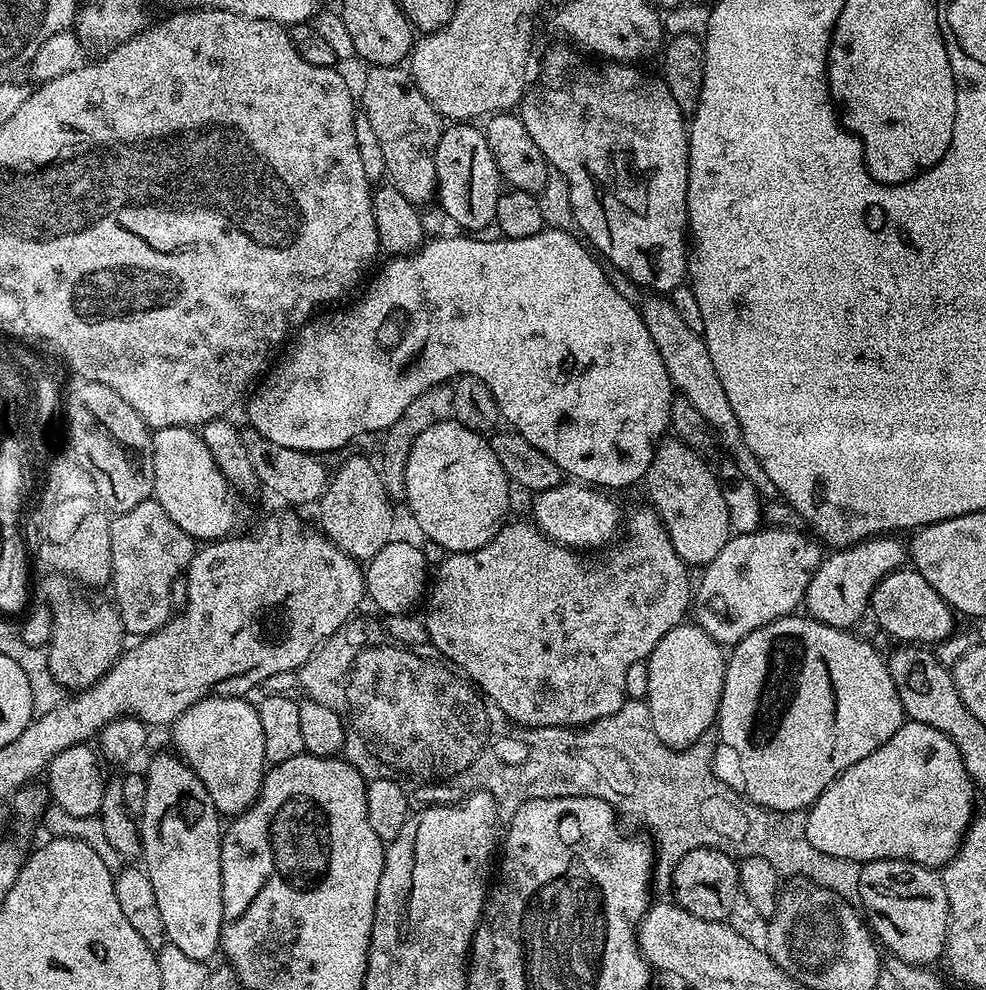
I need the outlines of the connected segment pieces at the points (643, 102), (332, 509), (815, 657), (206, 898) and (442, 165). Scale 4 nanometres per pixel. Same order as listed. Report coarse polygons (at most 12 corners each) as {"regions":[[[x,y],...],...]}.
{"regions":[[[545,54],[518,105],[575,227],[656,294],[690,272],[663,79]],[[352,456],[318,501],[323,535],[356,561],[393,539],[379,467]],[[783,616],[731,649],[718,740],[804,812],[905,724],[885,657]],[[179,755],[146,771],[142,864],[167,943],[220,948],[222,817]],[[445,127],[436,196],[457,229],[492,228],[502,191],[487,135]]]}

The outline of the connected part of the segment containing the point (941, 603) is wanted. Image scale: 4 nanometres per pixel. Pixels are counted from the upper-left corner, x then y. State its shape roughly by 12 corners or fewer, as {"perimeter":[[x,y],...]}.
{"perimeter":[[913,568],[873,589],[870,610],[904,644],[955,631],[953,609]]}

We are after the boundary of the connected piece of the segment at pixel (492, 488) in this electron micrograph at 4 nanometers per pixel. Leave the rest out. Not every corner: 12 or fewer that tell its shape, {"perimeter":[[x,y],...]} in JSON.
{"perimeter":[[455,418],[410,446],[403,499],[445,553],[509,519],[491,443]]}

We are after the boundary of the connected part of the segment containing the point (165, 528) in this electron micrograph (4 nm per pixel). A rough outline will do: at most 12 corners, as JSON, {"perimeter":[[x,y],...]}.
{"perimeter":[[156,499],[111,517],[111,595],[129,637],[174,615],[198,551]]}

